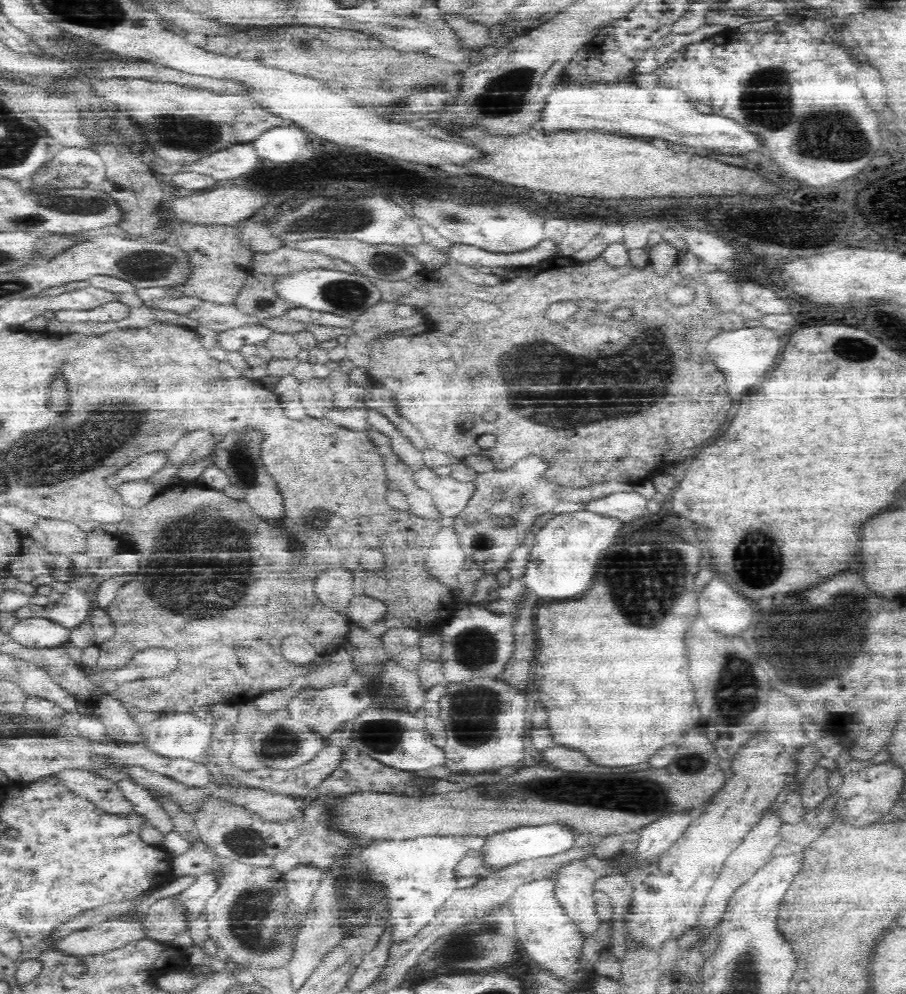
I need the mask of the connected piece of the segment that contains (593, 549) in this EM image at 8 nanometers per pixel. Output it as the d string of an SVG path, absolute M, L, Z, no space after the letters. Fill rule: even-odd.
M584 509L547 519L534 534L534 545L530 548L521 581L540 598L570 598L582 594L582 590L586 590L594 580L598 554L614 542L614 534L621 526L621 522L611 518L608 520Z

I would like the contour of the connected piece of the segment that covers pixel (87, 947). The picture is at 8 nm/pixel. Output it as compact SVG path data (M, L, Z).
M116 917L108 922L98 923L68 936L54 940L53 948L66 956L98 956L105 952L126 946L129 942L147 938L141 929L141 923L127 922Z

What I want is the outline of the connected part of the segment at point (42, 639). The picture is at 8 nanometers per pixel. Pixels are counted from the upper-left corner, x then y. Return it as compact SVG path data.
M46 617L18 619L7 633L27 647L66 645L71 629Z

